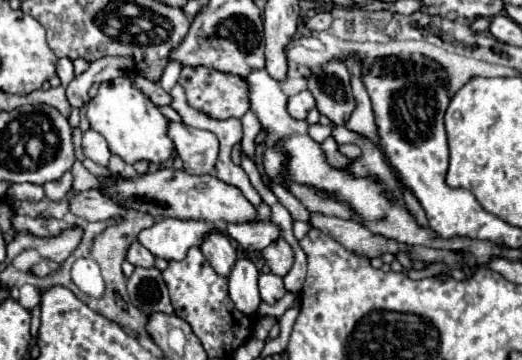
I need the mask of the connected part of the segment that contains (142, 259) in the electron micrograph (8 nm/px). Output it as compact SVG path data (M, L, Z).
M133 242L129 252L127 252L127 260L133 264L133 266L141 266L141 268L151 268L153 262L155 262L155 256L139 242Z

